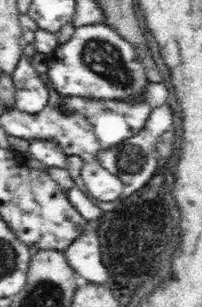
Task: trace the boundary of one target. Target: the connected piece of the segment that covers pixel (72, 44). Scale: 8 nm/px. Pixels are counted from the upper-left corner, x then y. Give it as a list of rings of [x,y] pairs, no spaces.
[[[105,23],[75,27],[70,39],[58,45],[49,55],[49,77],[61,95],[83,95],[95,99],[138,97],[142,93],[142,87],[150,82],[145,76],[143,62],[137,59],[135,47],[123,39],[113,27]]]

